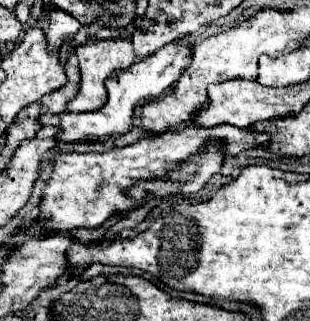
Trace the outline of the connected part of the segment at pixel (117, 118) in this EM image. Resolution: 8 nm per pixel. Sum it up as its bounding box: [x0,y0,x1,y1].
[40,41,192,141]

